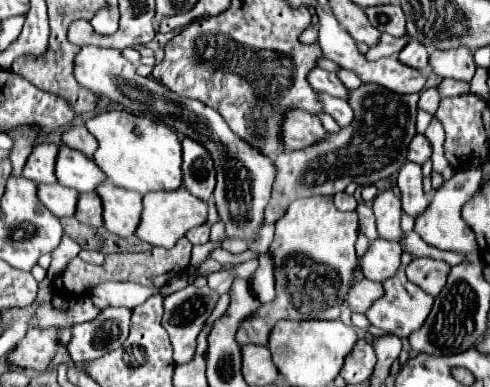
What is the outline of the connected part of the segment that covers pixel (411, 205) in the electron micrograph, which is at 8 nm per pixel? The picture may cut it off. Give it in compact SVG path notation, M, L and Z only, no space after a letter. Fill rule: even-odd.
M406 162L398 174L398 188L402 194L402 210L416 218L430 204L422 188L422 170L414 162Z

